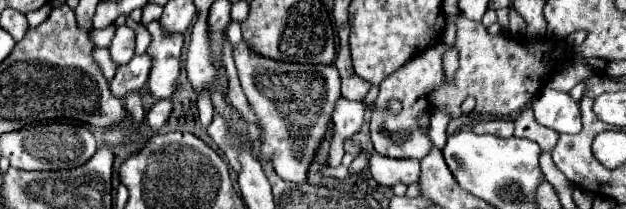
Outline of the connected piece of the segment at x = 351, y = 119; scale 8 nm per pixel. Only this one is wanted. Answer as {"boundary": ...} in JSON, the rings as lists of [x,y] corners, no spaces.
{"boundary":[[[340,98],[332,114],[332,146],[328,154],[328,166],[340,166],[344,156],[344,140],[356,134],[364,120],[364,106],[360,102],[350,102]]]}

